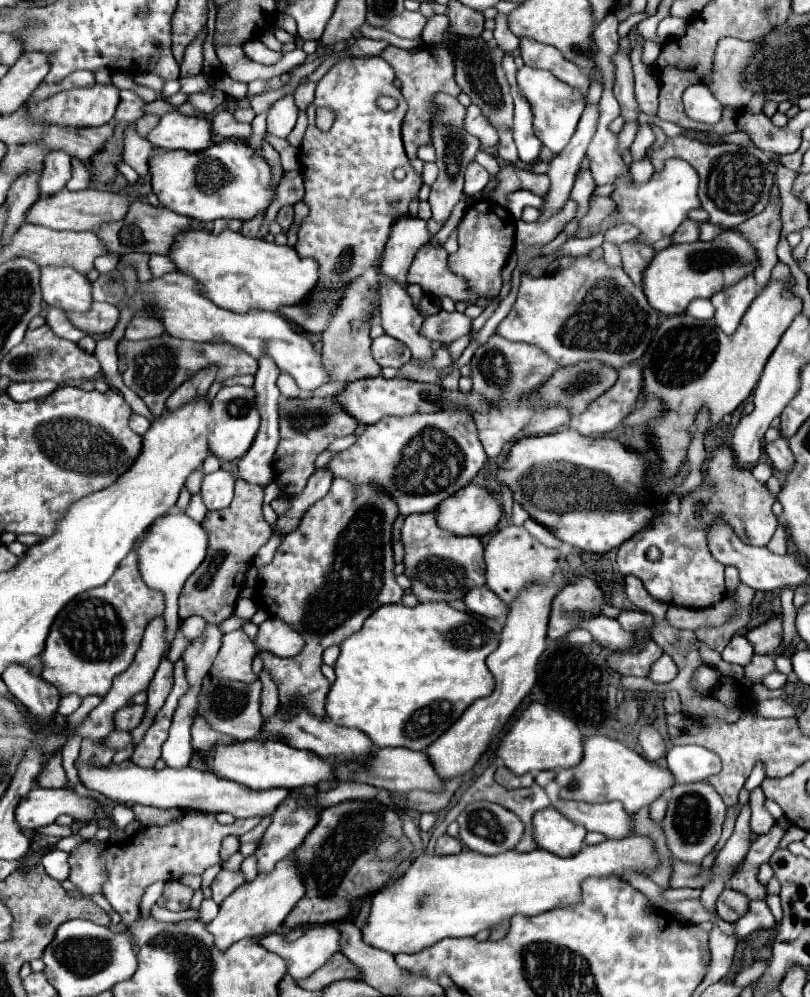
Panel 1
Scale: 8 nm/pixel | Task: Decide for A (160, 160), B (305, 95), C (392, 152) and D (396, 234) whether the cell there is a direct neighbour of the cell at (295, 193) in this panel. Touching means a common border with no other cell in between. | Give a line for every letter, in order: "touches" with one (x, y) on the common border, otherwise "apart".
A: touches (272, 200)
B: apart
C: touches (303, 183)
D: apart

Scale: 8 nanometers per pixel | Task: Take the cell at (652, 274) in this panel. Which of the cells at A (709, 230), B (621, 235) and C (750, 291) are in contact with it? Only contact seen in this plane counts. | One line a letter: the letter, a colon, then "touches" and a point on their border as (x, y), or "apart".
A: touches (711, 239)
B: apart
C: touches (732, 285)

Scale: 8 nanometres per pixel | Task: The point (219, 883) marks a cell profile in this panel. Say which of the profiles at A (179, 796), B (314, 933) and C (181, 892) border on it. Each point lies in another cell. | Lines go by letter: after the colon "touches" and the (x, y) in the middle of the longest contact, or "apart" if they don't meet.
A: apart
B: apart
C: apart

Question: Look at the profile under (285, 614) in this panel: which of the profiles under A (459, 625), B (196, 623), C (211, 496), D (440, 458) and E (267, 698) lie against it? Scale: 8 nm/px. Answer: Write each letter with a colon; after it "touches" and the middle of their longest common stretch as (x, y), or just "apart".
A: touches (367, 619)
B: apart
C: apart
D: touches (371, 484)
E: touches (275, 684)

